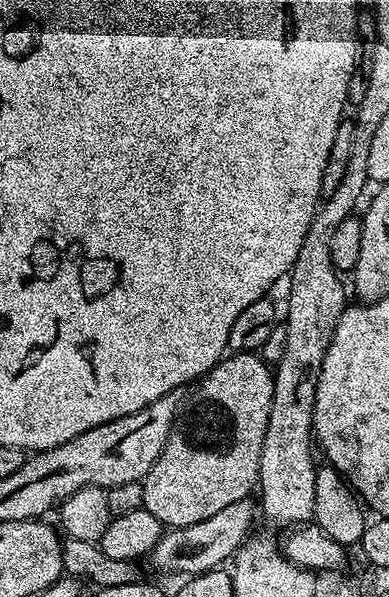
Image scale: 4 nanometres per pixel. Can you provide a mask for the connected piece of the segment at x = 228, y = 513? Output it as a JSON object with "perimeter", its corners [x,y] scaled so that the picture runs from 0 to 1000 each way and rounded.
{"perimeter":[[[640,832],[614,836],[614,843],[591,843],[586,849],[573,849],[573,856],[542,863],[542,869],[522,869],[522,876],[491,876],[481,883],[437,884],[416,891],[409,910],[398,910],[398,916],[378,928],[378,940],[414,960],[473,963],[530,960],[576,948],[653,891],[650,871],[658,866],[666,866],[663,841]]]}

